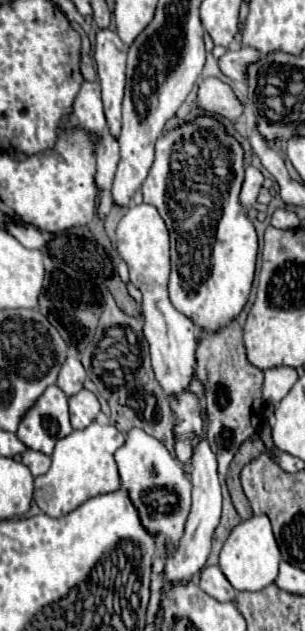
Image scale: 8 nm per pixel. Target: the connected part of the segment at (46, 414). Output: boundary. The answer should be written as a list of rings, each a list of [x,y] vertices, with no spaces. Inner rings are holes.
[[[50,385],[24,413],[18,425],[18,439],[36,451],[52,455],[58,439],[72,433],[68,419],[68,397],[58,385]]]

